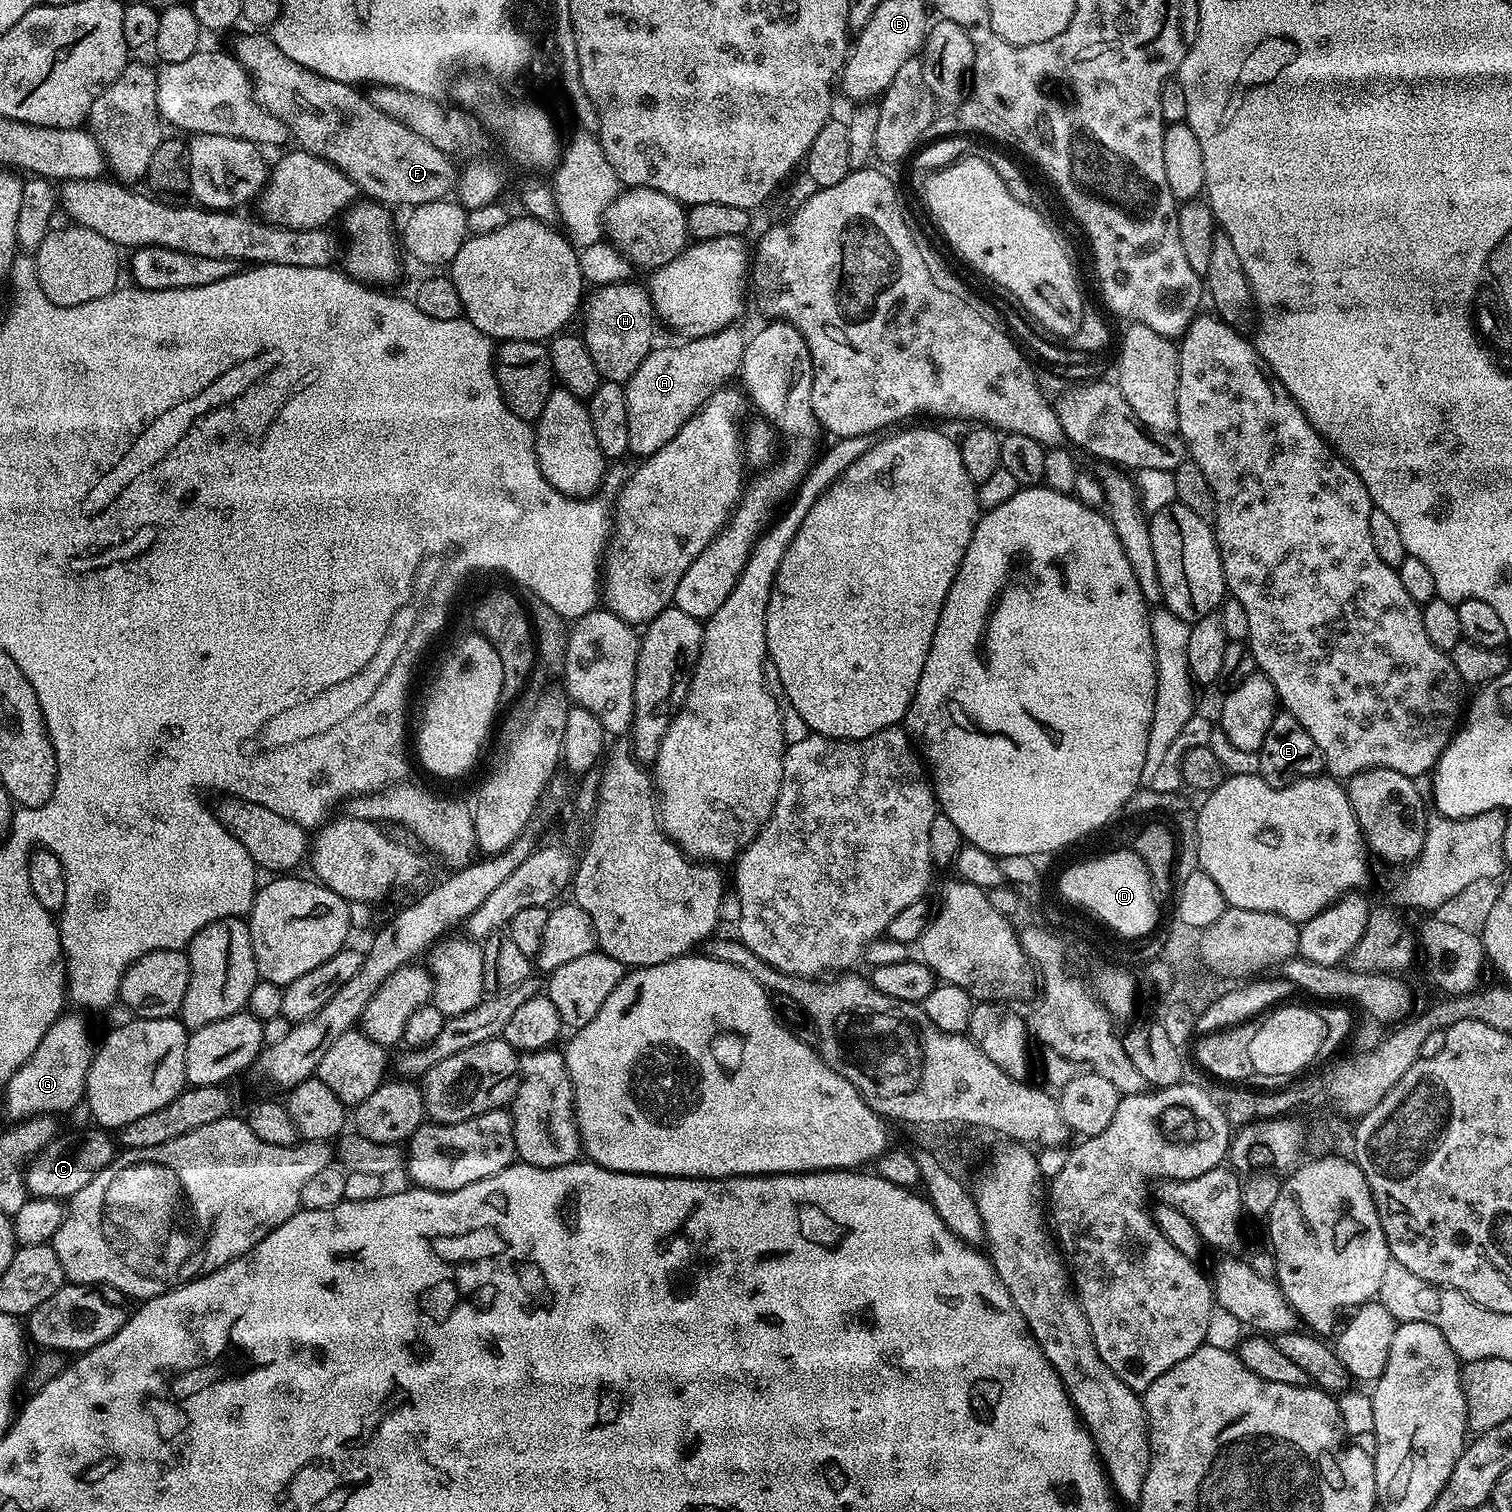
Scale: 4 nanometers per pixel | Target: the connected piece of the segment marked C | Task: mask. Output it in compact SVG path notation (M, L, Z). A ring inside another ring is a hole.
M99 1126L91 1127L84 1128L81 1132L68 1132L65 1136L64 1133L57 1135L56 1139L32 1160L26 1173L28 1190L32 1196L67 1201L74 1194L78 1194L78 1190L82 1190L82 1186L86 1186L86 1182L90 1182L94 1174L106 1170L106 1166L110 1166L110 1162L116 1159L117 1141L113 1137L112 1141L108 1137L111 1135L105 1129Z

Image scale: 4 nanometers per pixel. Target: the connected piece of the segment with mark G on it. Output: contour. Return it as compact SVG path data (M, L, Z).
M61 1014L44 1034L34 1054L26 1060L7 1087L3 1089L4 1102L13 1121L28 1116L61 1114L85 1099L84 1083L90 1070L94 1040L88 1037L88 1028L76 1016Z

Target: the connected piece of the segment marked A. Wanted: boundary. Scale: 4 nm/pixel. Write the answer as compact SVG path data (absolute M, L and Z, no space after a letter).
M729 326L704 337L688 338L683 341L685 344L653 347L624 389L630 418L629 453L637 452L637 457L643 458L662 450L716 390L725 387L731 381L728 379L739 373L746 336L737 328Z

